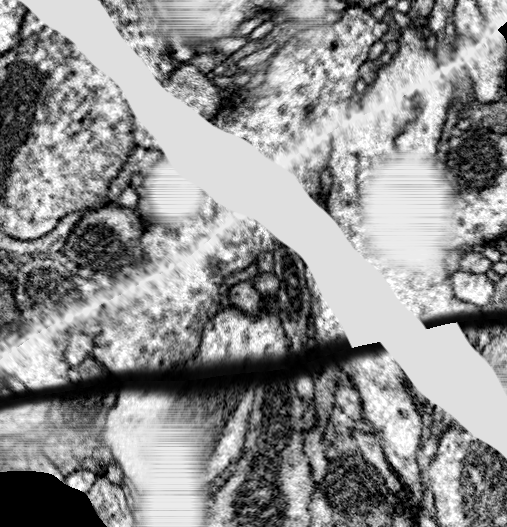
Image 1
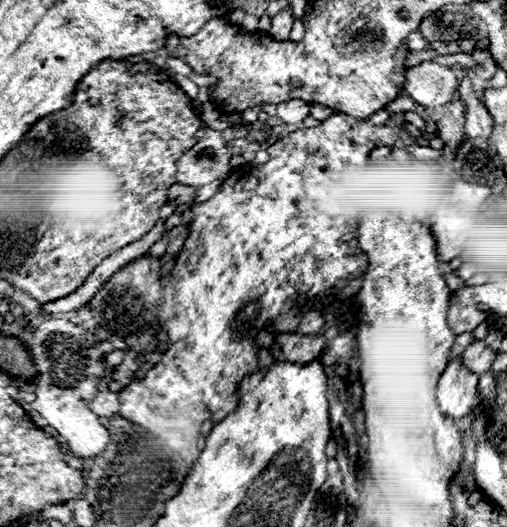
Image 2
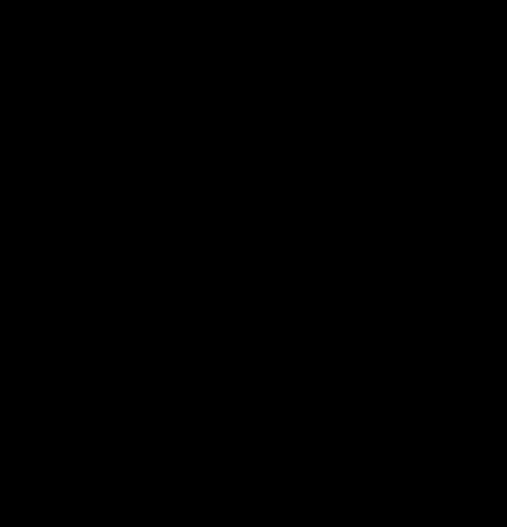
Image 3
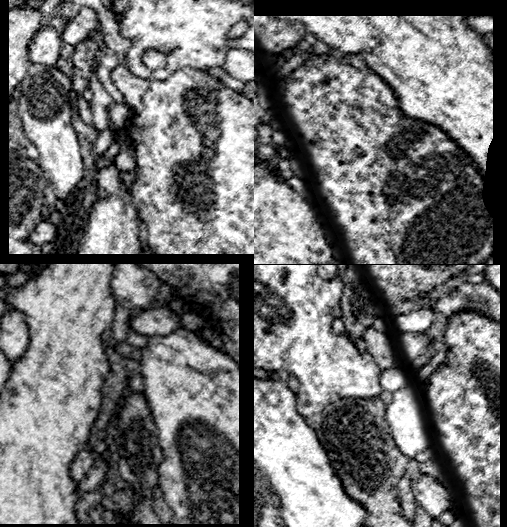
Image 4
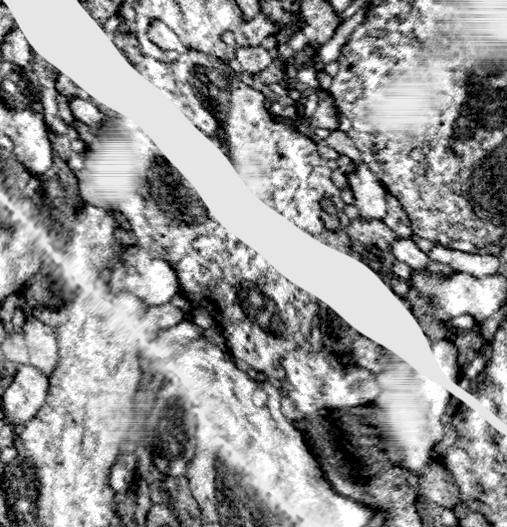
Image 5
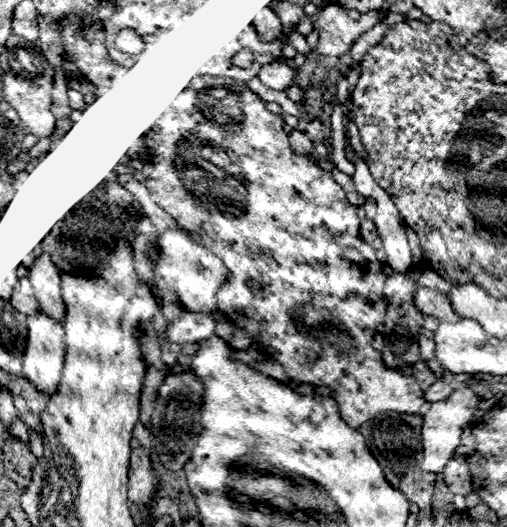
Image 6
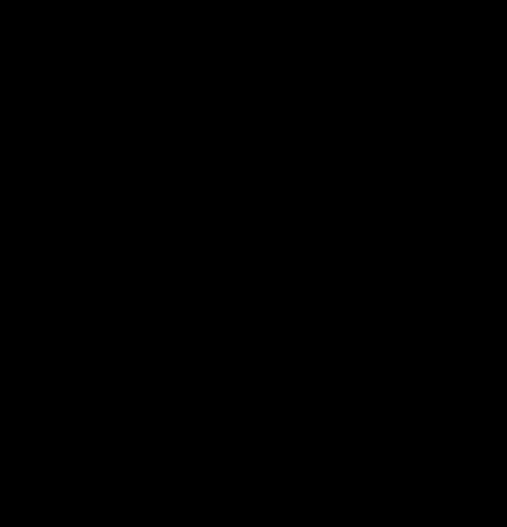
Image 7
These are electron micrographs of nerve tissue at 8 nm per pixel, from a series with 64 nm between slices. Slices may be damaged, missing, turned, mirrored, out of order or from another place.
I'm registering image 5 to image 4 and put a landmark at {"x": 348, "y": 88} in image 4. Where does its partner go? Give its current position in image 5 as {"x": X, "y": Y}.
{"x": 433, "y": 16}

